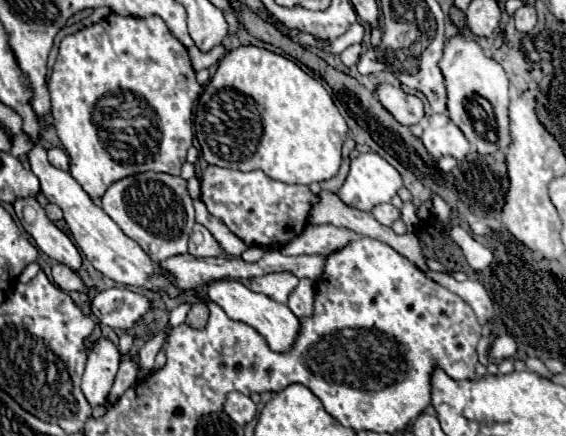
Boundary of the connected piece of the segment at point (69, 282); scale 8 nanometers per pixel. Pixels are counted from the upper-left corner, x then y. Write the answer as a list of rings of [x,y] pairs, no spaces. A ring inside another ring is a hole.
[[[53,266],[53,280],[65,292],[75,290],[75,274],[67,270],[67,266]]]

